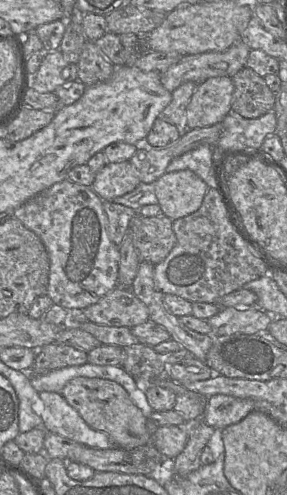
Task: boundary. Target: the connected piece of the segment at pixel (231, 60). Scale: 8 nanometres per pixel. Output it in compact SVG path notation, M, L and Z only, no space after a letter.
M239 40L224 51L184 55L179 62L160 72L160 81L169 92L173 92L185 82L200 84L212 77L232 78L246 67L250 50Z

